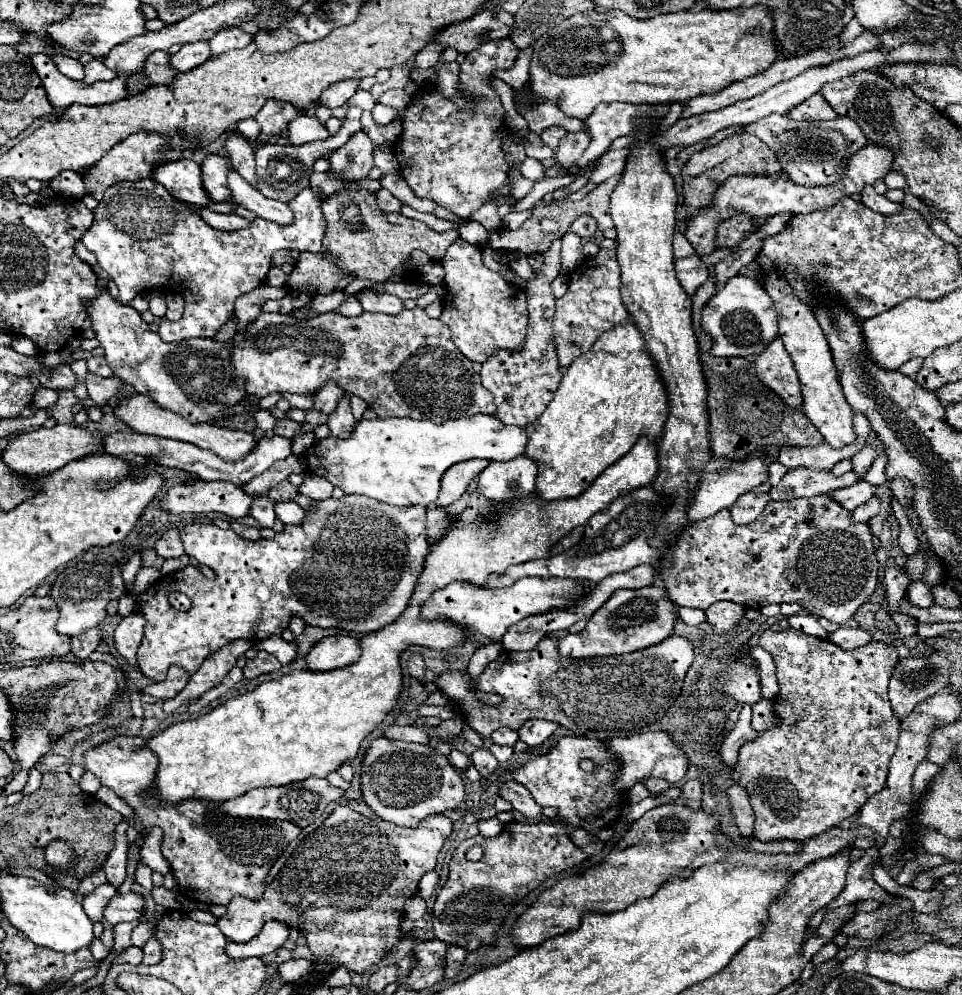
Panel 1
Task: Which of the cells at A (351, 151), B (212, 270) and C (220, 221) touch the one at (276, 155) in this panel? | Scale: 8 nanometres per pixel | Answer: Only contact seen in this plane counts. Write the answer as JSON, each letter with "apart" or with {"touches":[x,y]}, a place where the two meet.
{"A":{"touches":[344,143]},"B":{"touches":[297,193]},"C":"apart"}

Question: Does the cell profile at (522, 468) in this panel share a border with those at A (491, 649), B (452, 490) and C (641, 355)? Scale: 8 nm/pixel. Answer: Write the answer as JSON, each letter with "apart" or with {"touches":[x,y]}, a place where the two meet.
{"A":"apart","B":{"touches":[484,468]},"C":{"touches":[536,472]}}

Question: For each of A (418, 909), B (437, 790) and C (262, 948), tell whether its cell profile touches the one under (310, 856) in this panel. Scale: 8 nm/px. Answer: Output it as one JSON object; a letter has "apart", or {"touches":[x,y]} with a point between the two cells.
{"A":{"touches":[404,902]},"B":{"touches":[408,827]},"C":{"touches":[260,931]}}

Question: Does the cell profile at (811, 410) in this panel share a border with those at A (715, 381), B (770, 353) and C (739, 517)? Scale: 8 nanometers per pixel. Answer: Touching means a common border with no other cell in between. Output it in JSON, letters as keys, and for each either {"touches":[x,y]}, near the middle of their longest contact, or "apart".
{"A":{"touches":[814,426]},"B":{"touches":[794,369]},"C":"apart"}

